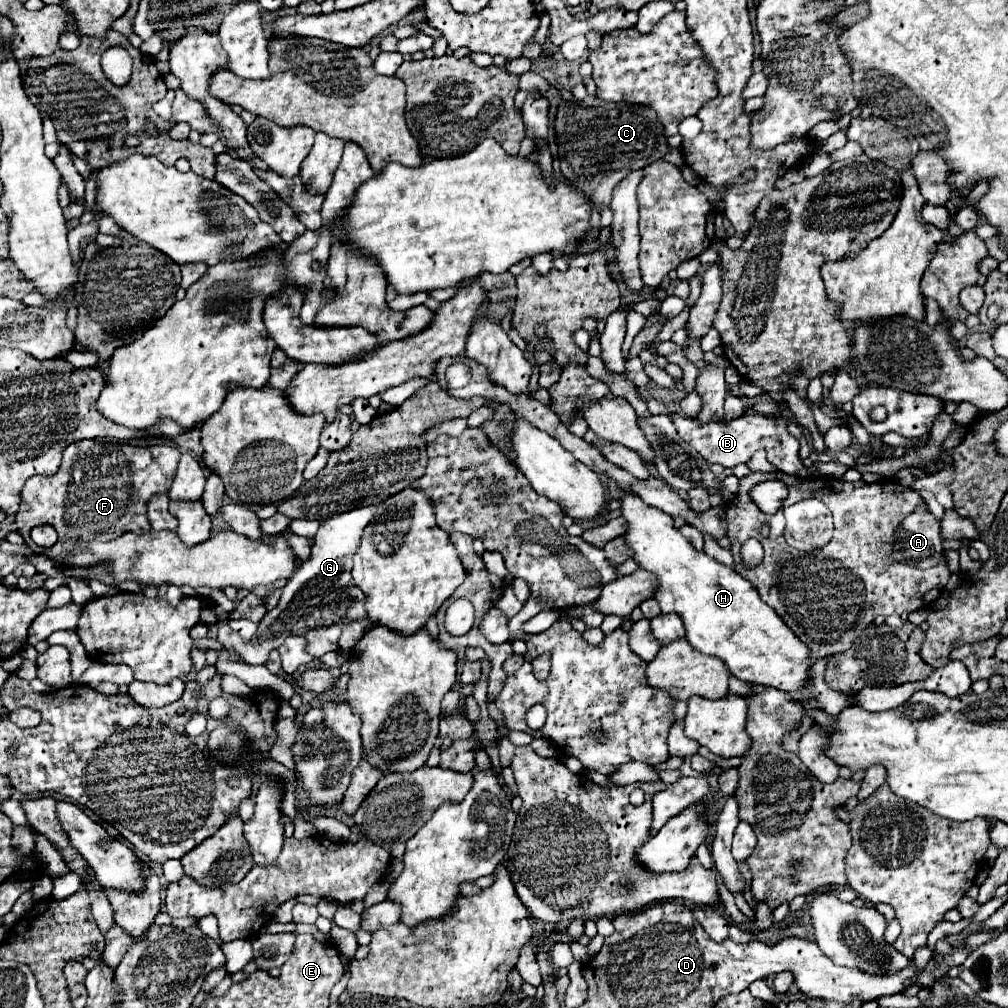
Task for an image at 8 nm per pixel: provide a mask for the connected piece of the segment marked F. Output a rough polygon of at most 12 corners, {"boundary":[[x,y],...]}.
{"boundary":[[97,440],[65,448],[55,476],[23,486],[17,530],[63,546],[151,528],[179,448]]}

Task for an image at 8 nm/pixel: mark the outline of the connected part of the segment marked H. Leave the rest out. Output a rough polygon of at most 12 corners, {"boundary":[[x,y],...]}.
{"boundary":[[623,492],[663,614],[743,682],[797,692],[809,648],[733,568]]}

